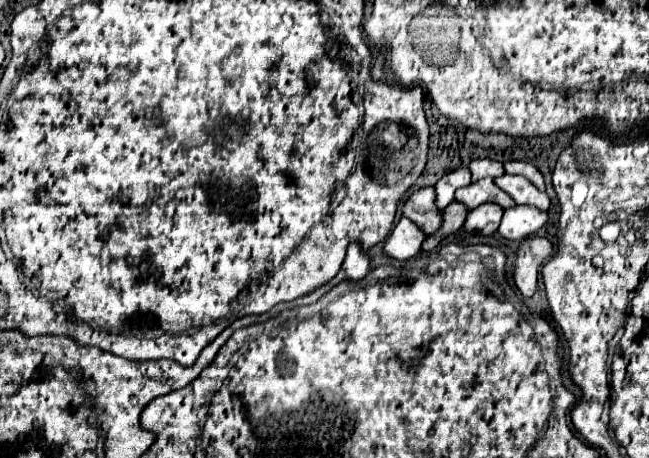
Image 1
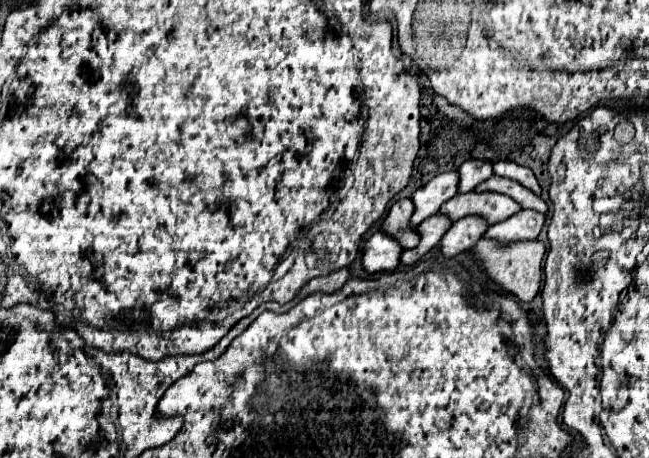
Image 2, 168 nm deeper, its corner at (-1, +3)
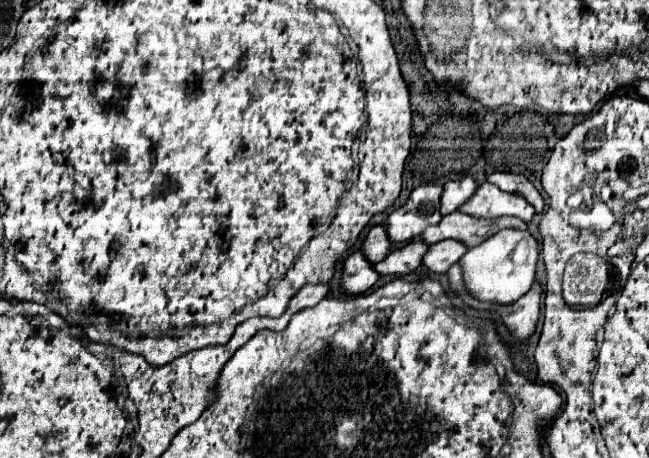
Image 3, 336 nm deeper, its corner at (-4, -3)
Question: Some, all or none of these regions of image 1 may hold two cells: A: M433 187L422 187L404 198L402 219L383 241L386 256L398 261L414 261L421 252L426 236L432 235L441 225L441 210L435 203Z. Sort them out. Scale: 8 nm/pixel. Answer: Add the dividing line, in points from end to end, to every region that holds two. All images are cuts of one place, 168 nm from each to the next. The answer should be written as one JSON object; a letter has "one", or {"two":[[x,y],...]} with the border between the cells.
{"A":{"two":[[403,216],[414,223],[425,236]]}}

